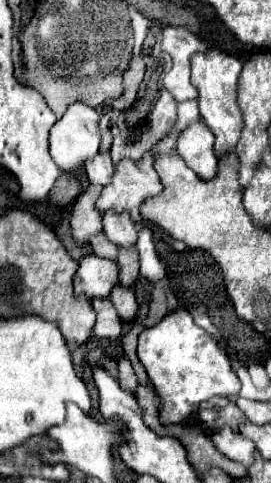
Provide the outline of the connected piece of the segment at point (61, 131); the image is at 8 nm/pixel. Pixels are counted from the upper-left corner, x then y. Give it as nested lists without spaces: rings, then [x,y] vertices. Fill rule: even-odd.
[[[74,103],[68,107],[62,119],[56,121],[50,133],[50,157],[64,173],[74,173],[80,169],[86,161],[90,161],[100,147],[100,127],[98,127],[98,113],[82,103]]]

